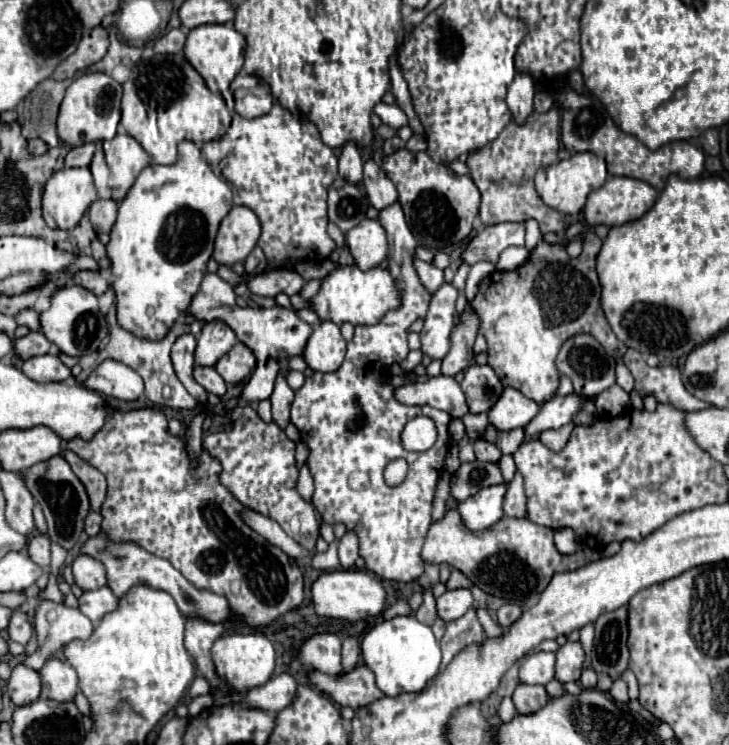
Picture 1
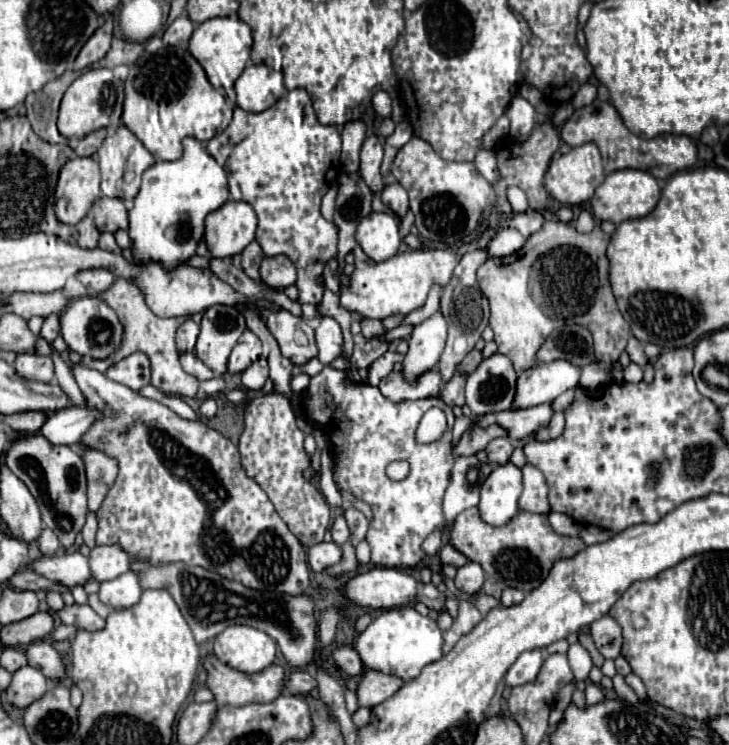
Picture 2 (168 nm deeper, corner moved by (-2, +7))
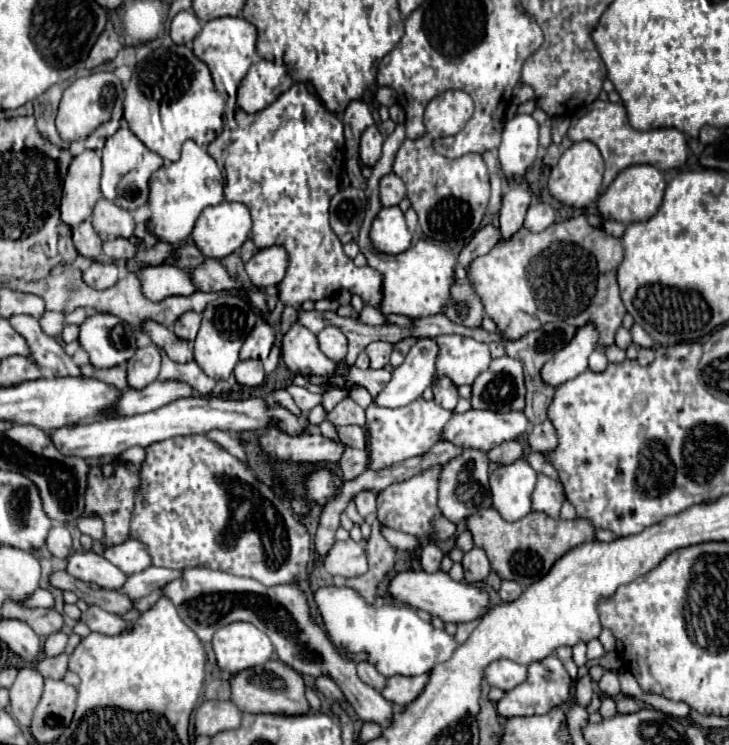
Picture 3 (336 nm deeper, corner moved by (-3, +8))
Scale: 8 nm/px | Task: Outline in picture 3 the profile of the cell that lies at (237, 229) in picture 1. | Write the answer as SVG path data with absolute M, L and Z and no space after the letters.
M220 202L206 208L192 230L194 244L204 256L222 260L240 250L252 230L250 212L240 202Z

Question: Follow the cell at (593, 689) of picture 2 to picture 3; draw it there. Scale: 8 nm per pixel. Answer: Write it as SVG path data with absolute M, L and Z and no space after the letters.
M602 694L600 700L602 700L602 706L600 706L600 714L602 714L602 718L610 718L610 716L614 716L614 714L616 714L616 702L614 702L610 696L606 696L606 694Z

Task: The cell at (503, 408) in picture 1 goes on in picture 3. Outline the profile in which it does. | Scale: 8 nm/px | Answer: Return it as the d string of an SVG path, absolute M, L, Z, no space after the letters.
M592 324L578 328L574 340L544 364L544 368L540 370L540 380L556 388L580 376L588 368L588 356L596 350L596 340L598 340L598 332Z

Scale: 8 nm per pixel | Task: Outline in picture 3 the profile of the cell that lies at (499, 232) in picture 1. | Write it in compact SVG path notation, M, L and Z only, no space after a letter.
M532 204L528 208L528 214L524 218L524 228L528 228L530 232L542 232L546 230L552 222L556 220L556 212L552 210L552 206L548 204Z

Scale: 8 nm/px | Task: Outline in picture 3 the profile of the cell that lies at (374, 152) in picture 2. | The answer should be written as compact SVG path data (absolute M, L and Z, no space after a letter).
M370 126L364 130L360 140L360 160L364 166L374 168L374 164L382 154L382 144L384 144L384 136L378 132L376 126Z

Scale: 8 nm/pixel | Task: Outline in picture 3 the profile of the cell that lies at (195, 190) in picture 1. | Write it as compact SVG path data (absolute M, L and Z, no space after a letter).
M186 140L182 146L182 156L178 162L164 164L150 176L150 218L148 230L162 242L180 244L184 242L200 216L200 212L208 206L216 206L224 200L224 176L216 166L214 158L208 156L206 148L198 146L194 140Z

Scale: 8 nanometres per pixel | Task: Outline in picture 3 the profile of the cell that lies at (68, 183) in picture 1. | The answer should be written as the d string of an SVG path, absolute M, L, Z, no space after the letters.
M86 149L72 160L60 200L62 220L71 230L88 218L92 220L94 204L104 198L100 189L101 175L102 149Z

